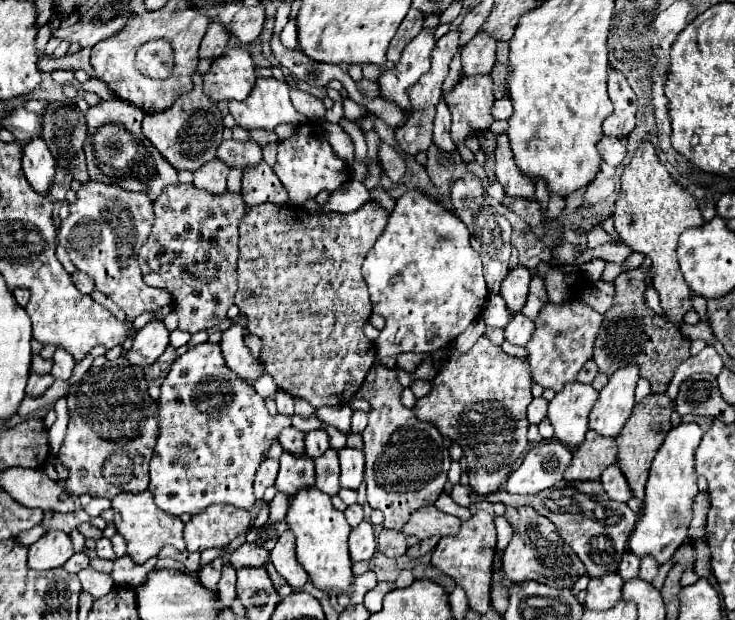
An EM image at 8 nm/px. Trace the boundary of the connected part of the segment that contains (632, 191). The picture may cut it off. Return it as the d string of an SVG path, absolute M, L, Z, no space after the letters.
M649 140L639 144L635 156L625 166L625 172L621 176L621 192L617 194L617 202L615 202L613 220L615 220L615 230L621 236L623 244L651 258L653 288L661 298L661 306L667 314L667 320L675 324L681 322L683 314L691 308L689 302L691 290L683 280L677 262L677 240L685 228L695 228L703 224L703 218L697 208L697 200L671 178L671 174L661 164Z

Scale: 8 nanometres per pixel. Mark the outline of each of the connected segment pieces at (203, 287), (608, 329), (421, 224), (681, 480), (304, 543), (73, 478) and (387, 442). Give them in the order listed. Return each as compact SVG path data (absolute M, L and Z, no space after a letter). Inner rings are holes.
M173 184L167 186L163 194L153 202L155 222L147 242L139 250L139 268L143 272L143 280L149 286L165 288L167 292L171 292L175 314L179 316L179 328L189 334L217 326L227 316L229 306L233 304L233 296L237 292L237 226L245 212L245 204L235 196L241 194L225 192L221 196L215 196L211 192L195 188L193 184ZM177 196L191 196L189 204L177 208Z
M643 264L637 268L627 268L615 278L615 302L611 310L605 312L605 322L599 330L595 340L593 360L599 366L599 372L611 376L615 370L627 364L639 364L643 378L651 384L651 392L661 394L665 392L667 384L671 382L675 370L681 362L685 362L689 354L689 340L681 334L681 330L667 322L663 316L653 314L645 302L645 290L635 286L635 280L643 280L645 268ZM641 310L641 314L639 314Z
M419 190L405 192L395 202L395 208L389 216L389 224L365 256L363 278L371 294L373 312L385 318L385 328L381 330L375 342L379 360L403 352L435 354L437 350L445 348L453 338L457 338L471 324L471 320L481 314L489 296L483 278L481 258L471 248L467 228L459 218L455 218L453 212L445 210L439 202L431 200Z
M679 424L673 426L673 430L669 430L661 448L657 450L645 490L643 514L639 516L639 522L629 538L629 550L635 552L637 556L653 554L657 562L663 564L675 554L675 550L687 538L687 526L691 522L691 506L695 496L699 494L695 484L697 472L695 472L693 454L701 442L701 436L703 430L699 424Z
M305 488L303 492L297 492L295 496L289 498L285 522L289 530L295 534L297 560L311 576L311 582L331 596L349 592L353 572L351 572L351 558L347 550L347 536L351 526L347 524L345 514L333 508L331 496L319 492L319 488Z
M117 358L113 362L105 362L99 368L91 368L69 392L69 428L65 442L57 458L67 468L69 476L65 480L65 490L71 496L103 496L113 500L121 492L143 492L149 484L149 460L153 456L155 440L157 440L157 422L153 416L157 414L157 402L151 400L147 392L147 382L143 370L131 364L127 358Z
M377 364L375 380L367 382L367 386L371 404L369 424L363 430L367 502L371 508L383 512L385 528L401 530L413 510L433 504L443 492L451 466L449 442L433 424L417 420L413 410L401 404L399 396L403 386L391 368Z

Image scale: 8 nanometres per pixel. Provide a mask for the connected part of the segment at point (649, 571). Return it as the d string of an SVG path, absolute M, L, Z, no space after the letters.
M643 556L641 558L641 568L639 568L639 576L647 582L651 582L659 572L659 566L655 564L655 560L651 560L651 556Z

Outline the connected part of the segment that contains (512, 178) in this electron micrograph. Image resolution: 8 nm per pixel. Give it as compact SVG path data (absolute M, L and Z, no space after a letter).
M505 134L497 136L497 148L495 148L495 174L497 182L503 184L505 192L509 196L521 196L521 198L535 198L535 184L529 176L523 176L515 164L515 156L509 148L509 140Z

